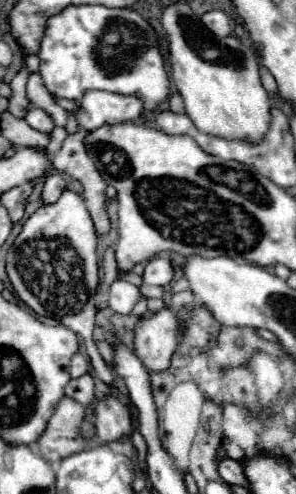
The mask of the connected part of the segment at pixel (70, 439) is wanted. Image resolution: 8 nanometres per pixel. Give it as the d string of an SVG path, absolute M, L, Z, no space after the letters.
M63 397L53 417L47 423L37 447L47 461L59 461L87 447L87 441L79 435L79 425L85 417L85 407L77 401Z

